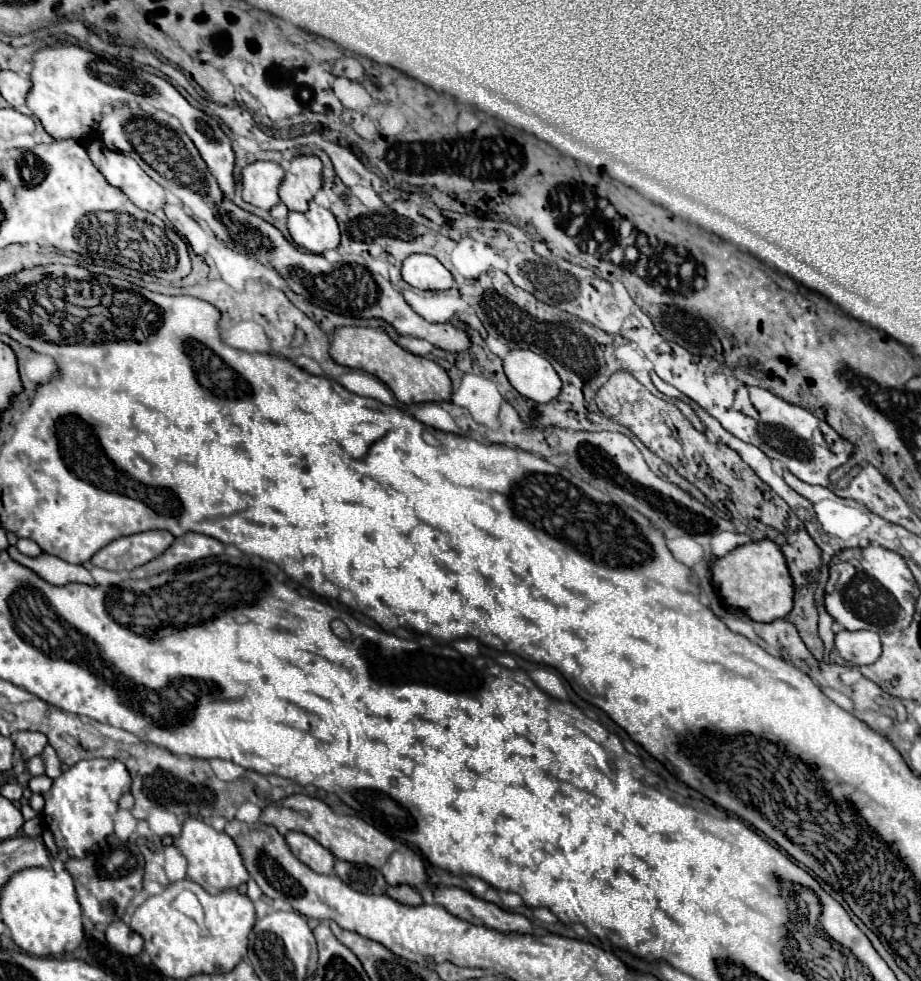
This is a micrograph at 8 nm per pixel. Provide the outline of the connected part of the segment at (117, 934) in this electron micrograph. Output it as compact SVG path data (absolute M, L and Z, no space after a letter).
M122 920L118 922L112 922L108 928L106 928L106 940L108 944L120 952L120 954L126 954L126 956L138 956L142 954L144 950L144 940L140 934L136 934L128 924L124 924Z

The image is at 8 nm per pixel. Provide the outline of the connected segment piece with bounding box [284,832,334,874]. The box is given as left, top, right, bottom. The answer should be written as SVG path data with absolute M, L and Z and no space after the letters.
M290 832L284 838L286 838L286 844L290 846L292 854L300 862L310 866L318 874L332 874L334 856L324 846L314 842L314 838L310 838L308 834L302 834L302 832Z

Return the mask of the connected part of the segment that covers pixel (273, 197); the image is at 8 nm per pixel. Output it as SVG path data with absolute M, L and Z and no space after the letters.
M252 162L242 168L242 200L270 210L280 202L278 198L278 182L282 182L284 168L278 162Z

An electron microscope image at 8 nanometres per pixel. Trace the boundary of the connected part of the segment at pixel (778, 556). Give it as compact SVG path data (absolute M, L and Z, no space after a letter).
M772 540L744 544L732 550L730 554L718 558L712 566L712 578L724 602L728 606L746 610L754 620L774 622L792 612L794 582L780 546Z

